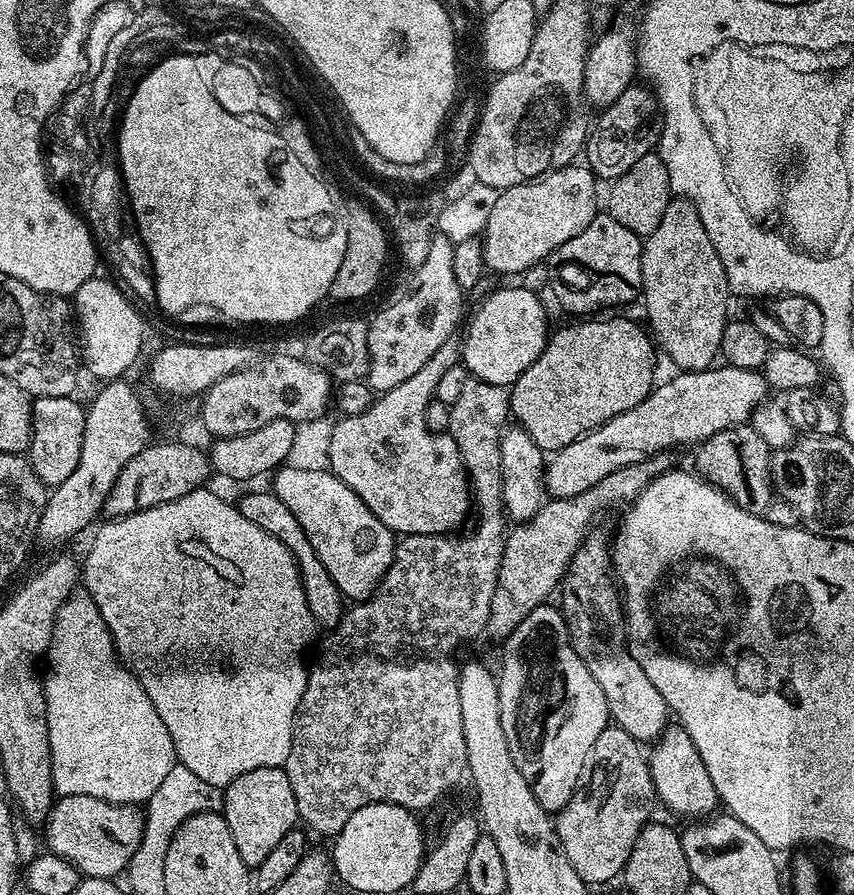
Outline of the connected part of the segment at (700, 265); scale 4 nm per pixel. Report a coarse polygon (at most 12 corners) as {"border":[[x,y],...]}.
{"border":[[689,200],[643,237],[647,327],[685,372],[730,319],[722,258]]}

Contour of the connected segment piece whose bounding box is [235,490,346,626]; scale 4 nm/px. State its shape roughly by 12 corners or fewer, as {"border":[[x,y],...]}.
{"border":[[276,492],[246,493],[242,518],[274,534],[300,571],[317,625],[346,611],[306,530]]}

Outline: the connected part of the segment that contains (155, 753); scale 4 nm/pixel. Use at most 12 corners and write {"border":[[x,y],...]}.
{"border":[[94,598],[42,676],[57,797],[143,805],[177,764]]}

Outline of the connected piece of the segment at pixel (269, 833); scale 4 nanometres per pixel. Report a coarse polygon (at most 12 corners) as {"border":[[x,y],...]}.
{"border":[[283,768],[223,789],[242,862],[255,870],[298,824]]}

